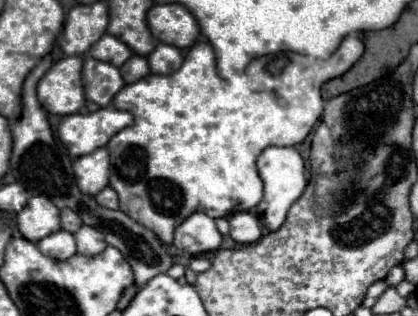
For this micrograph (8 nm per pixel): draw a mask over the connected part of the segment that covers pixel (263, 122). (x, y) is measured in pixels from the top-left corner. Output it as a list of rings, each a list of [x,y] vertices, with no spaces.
[[[348,35],[340,49],[326,61],[300,53],[266,55],[242,73],[230,79],[218,77],[218,61],[208,41],[197,41],[188,51],[182,67],[170,75],[148,75],[136,83],[124,85],[114,97],[114,107],[130,111],[134,125],[122,129],[108,141],[110,151],[110,187],[118,193],[120,211],[142,227],[156,233],[164,245],[172,245],[174,229],[192,213],[202,211],[208,217],[228,217],[254,209],[264,195],[264,183],[256,159],[270,145],[292,147],[302,143],[322,115],[320,89],[326,81],[344,75],[364,53],[358,35]]]

